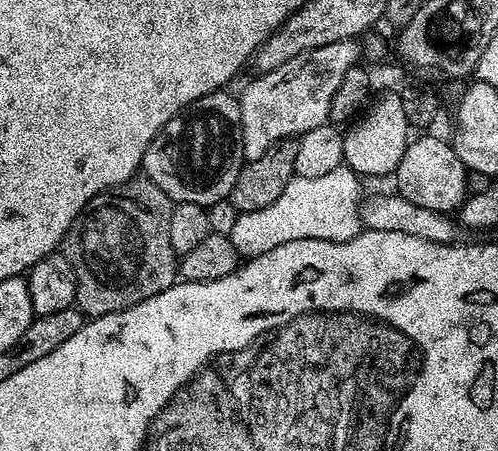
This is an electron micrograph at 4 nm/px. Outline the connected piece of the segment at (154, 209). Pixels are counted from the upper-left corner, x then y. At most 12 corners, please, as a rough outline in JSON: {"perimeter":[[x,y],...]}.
{"perimeter":[[134,176],[64,235],[89,319],[176,285],[174,203]]}

